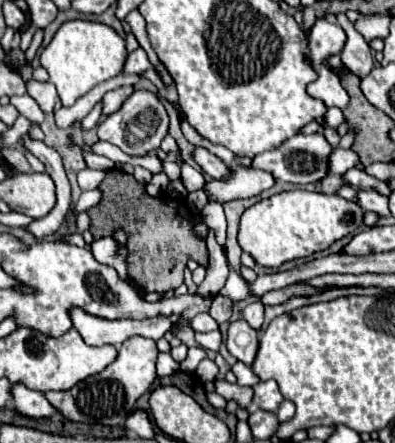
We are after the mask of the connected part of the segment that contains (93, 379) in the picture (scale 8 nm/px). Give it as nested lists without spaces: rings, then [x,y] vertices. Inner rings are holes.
[[[129,337],[121,345],[117,359],[101,373],[83,379],[69,391],[47,391],[45,397],[63,413],[63,417],[71,421],[91,425],[121,425],[127,413],[135,407],[135,401],[151,387],[153,379],[157,377],[155,373],[157,353],[159,351],[151,339]]]

